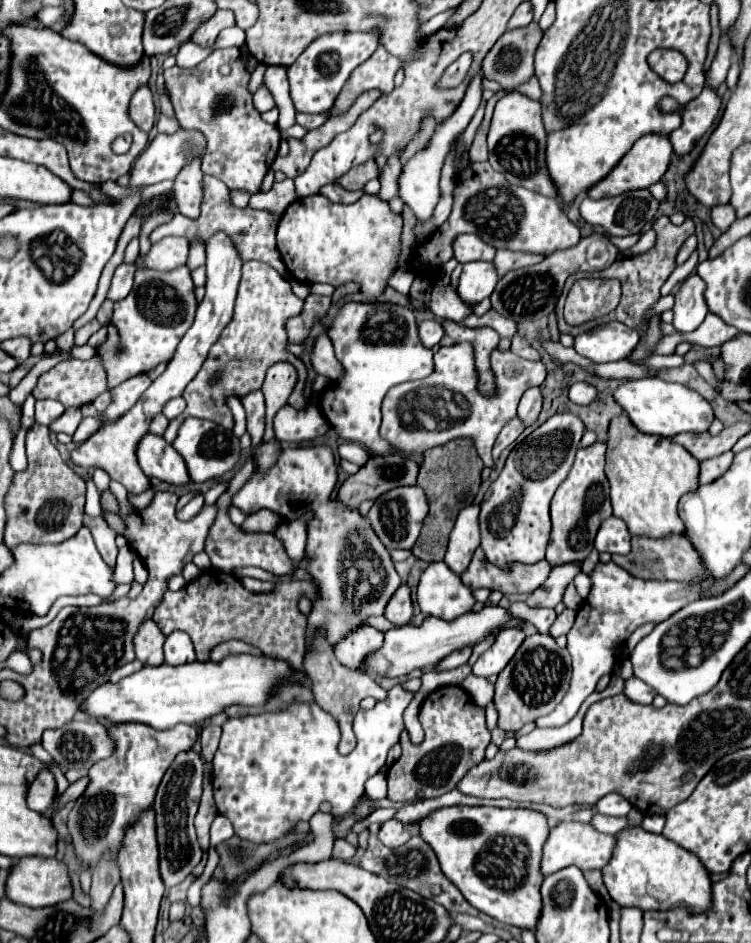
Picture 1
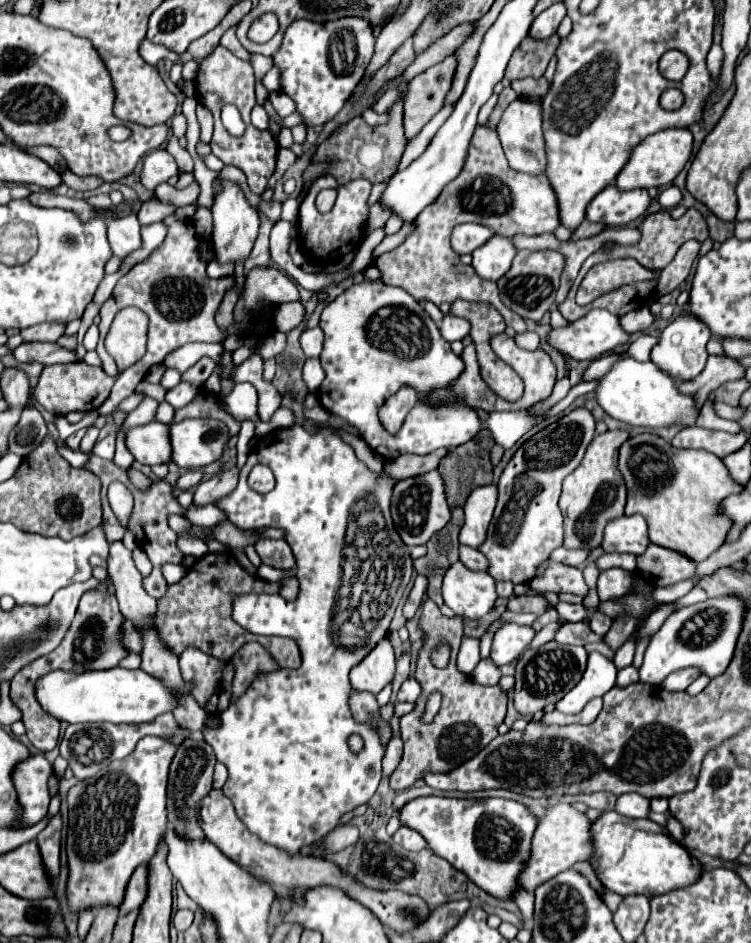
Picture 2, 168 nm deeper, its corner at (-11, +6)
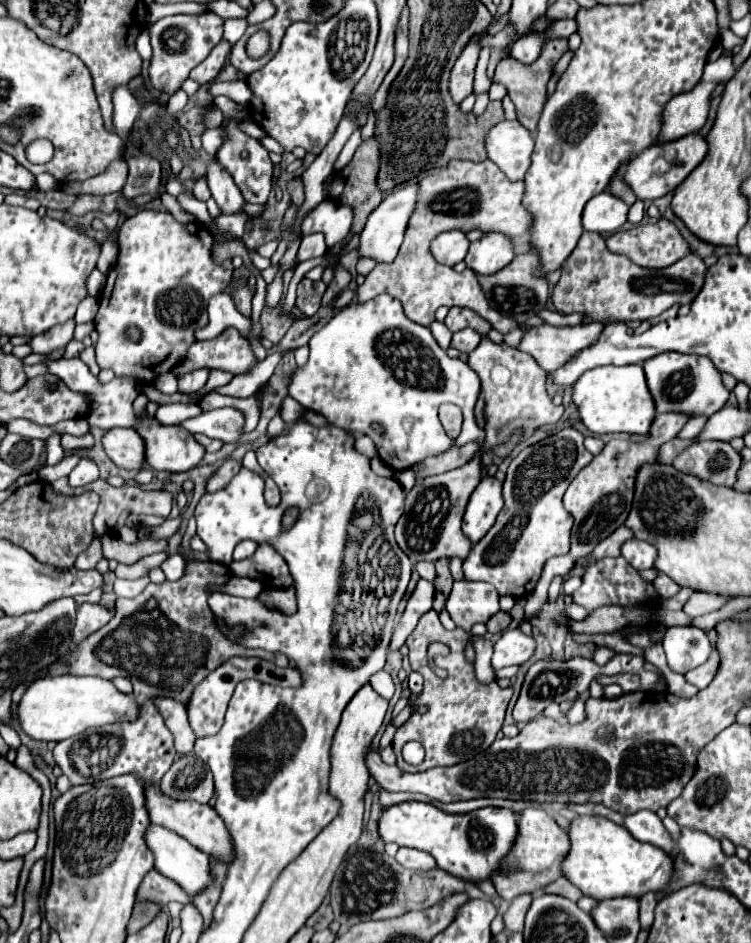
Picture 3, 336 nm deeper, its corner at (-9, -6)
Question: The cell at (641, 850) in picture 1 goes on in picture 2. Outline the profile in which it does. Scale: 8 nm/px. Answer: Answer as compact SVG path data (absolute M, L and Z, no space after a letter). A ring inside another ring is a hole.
M605 812L591 828L595 836L595 856L591 866L595 868L603 886L619 896L643 894L647 898L667 894L673 890L695 884L703 874L703 864L683 848L665 826L647 818L625 818L617 812Z

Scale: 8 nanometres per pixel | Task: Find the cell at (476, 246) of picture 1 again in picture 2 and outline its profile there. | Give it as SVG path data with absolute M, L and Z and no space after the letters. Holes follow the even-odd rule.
M461 224L455 226L455 232L451 236L451 246L457 254L471 254L475 248L483 246L493 232L487 226L481 224Z

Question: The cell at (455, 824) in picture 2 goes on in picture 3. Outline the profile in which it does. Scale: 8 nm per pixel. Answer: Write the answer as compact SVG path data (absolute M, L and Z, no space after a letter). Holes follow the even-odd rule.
M401 802L381 812L379 834L383 842L395 842L405 848L417 848L431 854L437 866L463 880L479 882L497 870L505 852L517 836L515 814L507 808L481 808L467 814L449 814L425 802Z

